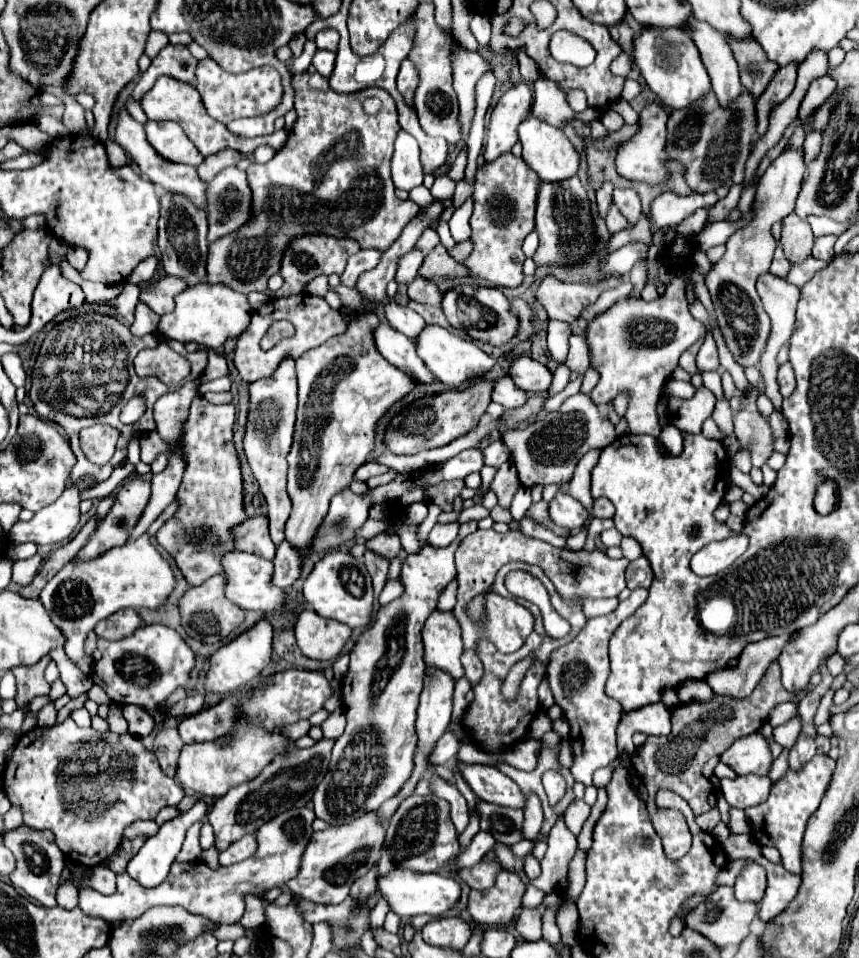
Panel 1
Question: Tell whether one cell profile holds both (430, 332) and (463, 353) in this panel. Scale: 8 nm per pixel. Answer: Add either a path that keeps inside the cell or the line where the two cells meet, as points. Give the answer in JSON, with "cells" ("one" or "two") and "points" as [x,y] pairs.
{"cells":"one","points":[[448,343]]}

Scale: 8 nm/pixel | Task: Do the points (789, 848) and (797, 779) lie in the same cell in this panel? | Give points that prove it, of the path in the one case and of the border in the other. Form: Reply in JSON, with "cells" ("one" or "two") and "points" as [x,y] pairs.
{"cells":"one","points":[[784,814]]}

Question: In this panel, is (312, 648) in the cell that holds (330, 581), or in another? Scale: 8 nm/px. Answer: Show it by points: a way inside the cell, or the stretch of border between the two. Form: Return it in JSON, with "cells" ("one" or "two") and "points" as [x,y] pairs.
{"cells":"two","points":[[310,608],[322,616],[322,618],[338,620],[338,622],[343,622],[353,629]]}

